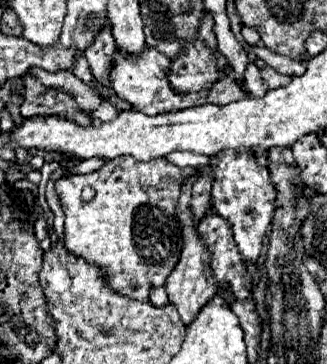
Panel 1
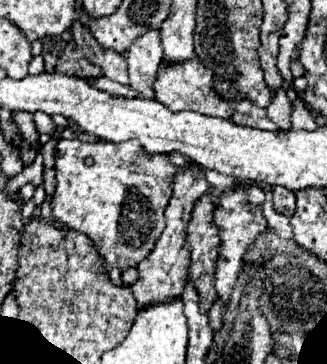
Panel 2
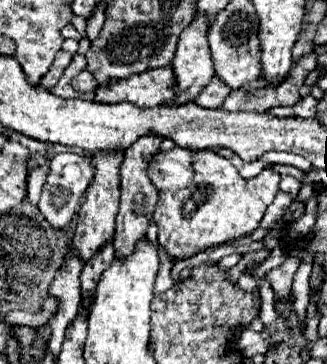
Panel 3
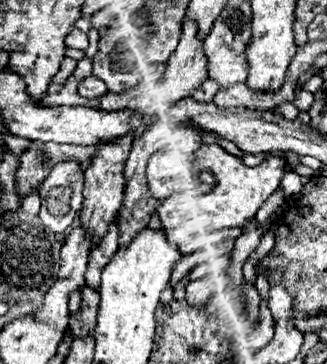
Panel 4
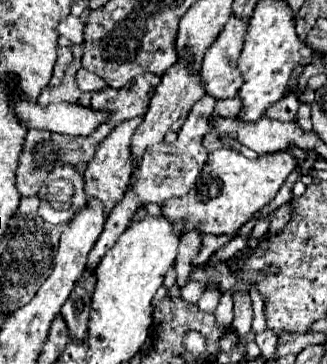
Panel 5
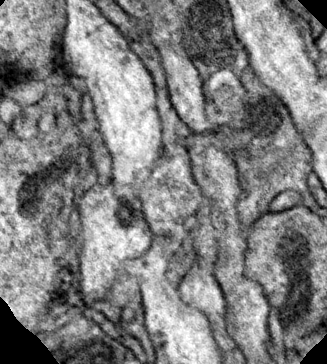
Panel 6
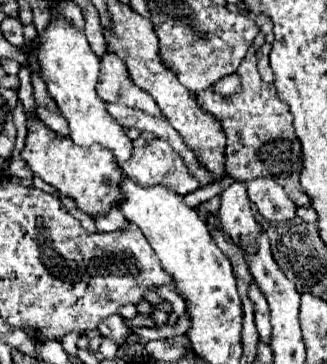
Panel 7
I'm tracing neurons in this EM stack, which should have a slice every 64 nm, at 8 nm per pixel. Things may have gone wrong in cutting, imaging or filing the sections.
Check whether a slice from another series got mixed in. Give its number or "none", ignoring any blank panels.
none

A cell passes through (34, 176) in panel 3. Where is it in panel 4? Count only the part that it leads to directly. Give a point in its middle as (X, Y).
(32, 205)

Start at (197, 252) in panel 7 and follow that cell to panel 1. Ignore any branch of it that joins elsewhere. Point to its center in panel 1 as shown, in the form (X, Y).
(212, 361)

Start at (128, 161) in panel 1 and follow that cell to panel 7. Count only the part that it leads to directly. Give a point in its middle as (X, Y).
(87, 175)

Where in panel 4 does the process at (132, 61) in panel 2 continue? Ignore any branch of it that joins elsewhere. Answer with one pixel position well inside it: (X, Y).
(206, 92)

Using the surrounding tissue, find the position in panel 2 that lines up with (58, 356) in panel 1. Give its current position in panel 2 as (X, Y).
(6, 311)

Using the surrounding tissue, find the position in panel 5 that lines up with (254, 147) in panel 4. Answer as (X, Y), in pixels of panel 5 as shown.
(257, 151)

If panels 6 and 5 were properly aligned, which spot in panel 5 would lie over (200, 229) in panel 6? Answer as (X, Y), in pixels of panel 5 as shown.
(172, 123)

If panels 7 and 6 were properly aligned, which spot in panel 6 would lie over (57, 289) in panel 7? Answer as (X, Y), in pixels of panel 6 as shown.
(13, 183)

